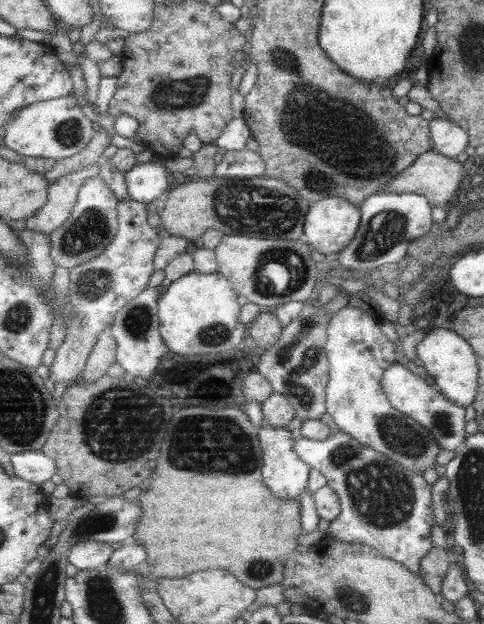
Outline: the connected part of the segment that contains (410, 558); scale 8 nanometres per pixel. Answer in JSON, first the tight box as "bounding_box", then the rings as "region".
{"bounding_box":[294,431,432,577],"region":[[[338,431],[325,441],[315,441],[298,435],[294,450],[312,468],[320,469],[330,486],[340,497],[341,513],[323,527],[325,534],[340,543],[362,543],[374,547],[382,555],[398,561],[420,577],[422,559],[432,545],[432,485],[422,474],[402,466],[380,450],[368,447],[350,433]]]}

